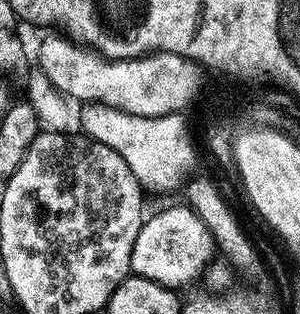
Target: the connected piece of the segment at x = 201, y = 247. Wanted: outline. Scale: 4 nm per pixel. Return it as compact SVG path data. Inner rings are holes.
M168 207L157 215L149 214L142 229L138 229L138 241L134 241L134 253L130 253L131 274L141 275L163 287L181 289L187 283L201 278L207 265L217 254L218 248L212 238L212 230L191 207Z

